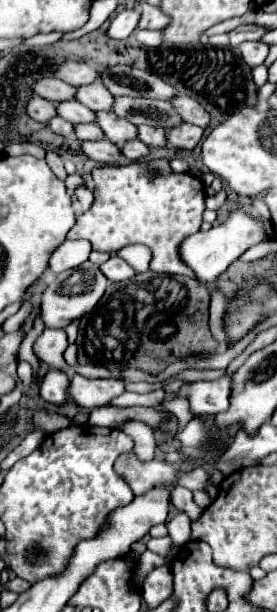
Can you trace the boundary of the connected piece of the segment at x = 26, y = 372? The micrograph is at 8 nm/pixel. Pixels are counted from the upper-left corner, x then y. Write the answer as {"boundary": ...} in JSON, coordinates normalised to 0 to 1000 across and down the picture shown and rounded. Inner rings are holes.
{"boundary":[[[72,590],[61,600],[61,611],[79,623],[87,634],[101,636],[116,624],[116,601],[90,590]]]}

